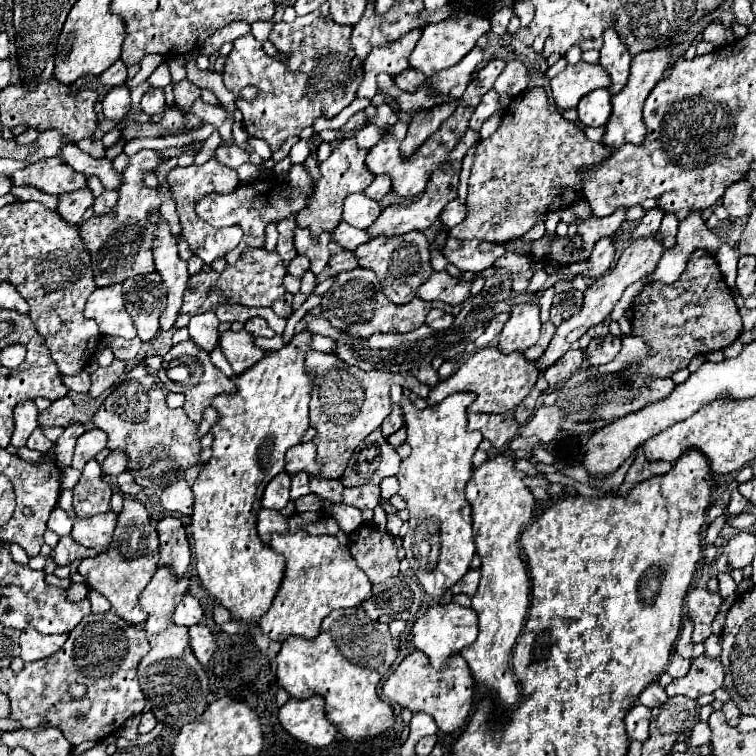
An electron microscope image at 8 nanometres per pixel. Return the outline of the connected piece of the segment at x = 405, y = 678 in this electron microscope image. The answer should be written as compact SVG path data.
M413 651L387 677L387 681L383 683L383 695L391 703L403 705L411 711L429 713L441 731L451 733L465 725L465 719L471 711L473 679L471 679L471 671L461 655L451 655L449 663L445 663L443 671L437 671L431 667L429 657L423 651Z

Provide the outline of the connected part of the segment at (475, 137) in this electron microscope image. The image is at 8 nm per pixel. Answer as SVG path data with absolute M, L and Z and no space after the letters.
M467 131L461 141L457 143L457 147L453 149L451 157L449 157L449 171L437 171L429 183L427 183L427 189L425 193L413 201L413 203L407 203L407 205L387 205L383 207L383 213L377 217L377 221L367 229L369 231L369 237L393 237L393 235L403 235L403 233L409 233L409 231L425 231L427 227L433 225L433 221L439 217L439 213L443 211L443 207L457 197L457 185L459 185L459 171L461 171L461 161L467 153L467 149L479 141L479 133L477 131Z

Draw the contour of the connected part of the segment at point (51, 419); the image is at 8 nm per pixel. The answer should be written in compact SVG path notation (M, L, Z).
M69 395L53 401L45 411L39 413L37 421L41 427L49 427L49 425L59 425L59 427L67 427L73 419L73 411L75 411L75 405L71 401Z

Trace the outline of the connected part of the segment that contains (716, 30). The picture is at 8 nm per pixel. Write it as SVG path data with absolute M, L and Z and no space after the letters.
M719 21L709 24L702 33L704 41L714 44L715 47L723 47L725 43L733 41L733 33L727 31Z

